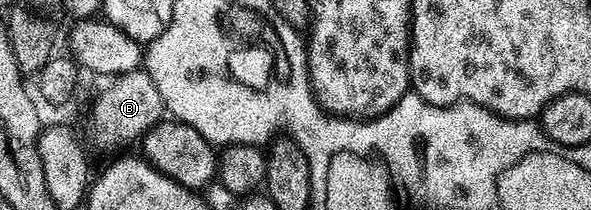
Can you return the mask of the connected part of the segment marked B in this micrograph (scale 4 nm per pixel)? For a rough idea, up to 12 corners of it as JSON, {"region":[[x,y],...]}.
{"region":[[138,68],[96,97],[88,137],[112,153],[139,142],[166,110]]}

